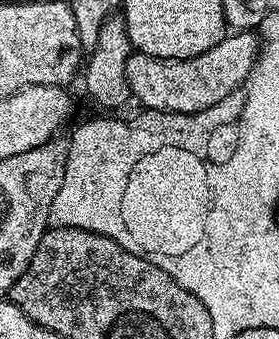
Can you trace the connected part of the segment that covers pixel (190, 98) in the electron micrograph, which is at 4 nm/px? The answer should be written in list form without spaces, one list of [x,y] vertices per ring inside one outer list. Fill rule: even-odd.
[[[252,30],[230,33],[215,48],[199,52],[190,58],[156,58],[132,53],[127,62],[127,84],[134,99],[142,102],[145,110],[158,110],[164,114],[194,114],[219,104],[235,88],[247,80],[251,68],[257,62],[259,38]]]

